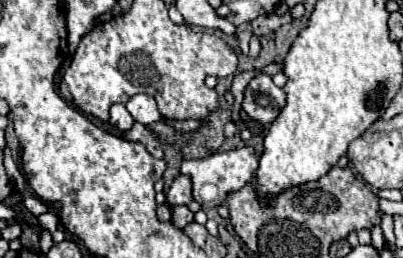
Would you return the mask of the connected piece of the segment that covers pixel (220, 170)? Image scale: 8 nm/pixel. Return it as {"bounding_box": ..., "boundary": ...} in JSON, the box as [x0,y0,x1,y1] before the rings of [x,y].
{"bounding_box":[181,145,259,205],"boundary":[[[245,145],[225,153],[217,151],[205,159],[183,159],[181,173],[197,181],[197,187],[193,187],[195,199],[199,199],[199,189],[203,185],[207,183],[217,185],[219,197],[211,205],[221,205],[229,191],[237,191],[253,179],[257,165],[259,155],[255,153],[253,147]]]}

